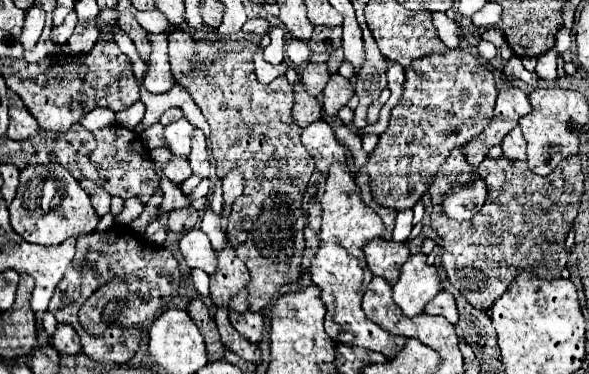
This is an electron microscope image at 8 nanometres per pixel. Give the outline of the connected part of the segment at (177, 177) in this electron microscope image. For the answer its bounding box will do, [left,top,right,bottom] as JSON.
[162,156,192,184]

